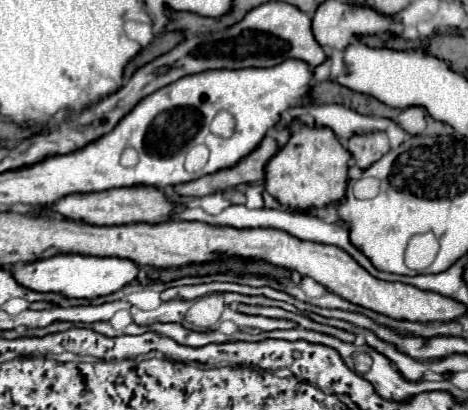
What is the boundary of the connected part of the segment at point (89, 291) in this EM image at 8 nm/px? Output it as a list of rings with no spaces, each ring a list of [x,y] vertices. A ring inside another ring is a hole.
[[[59,254],[43,260],[33,260],[13,268],[13,278],[35,292],[59,292],[69,298],[97,298],[117,292],[125,284],[137,278],[139,268],[131,260],[123,258],[99,258],[81,254]]]

